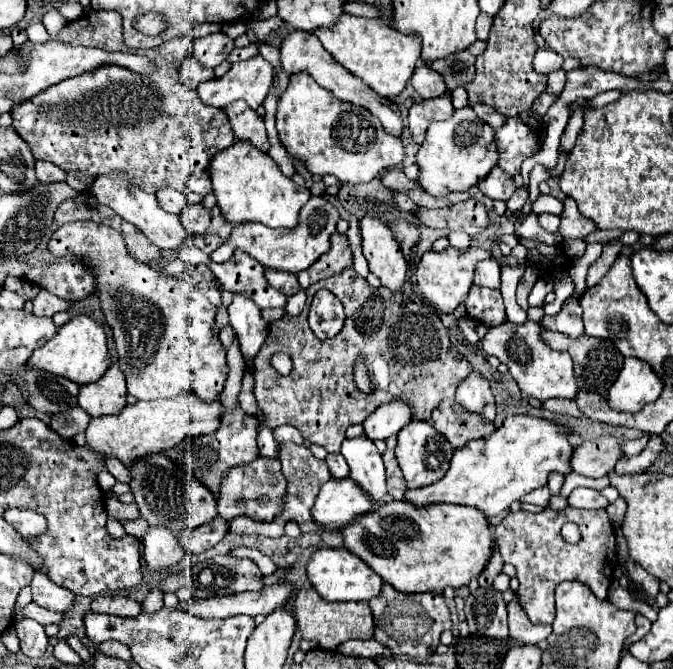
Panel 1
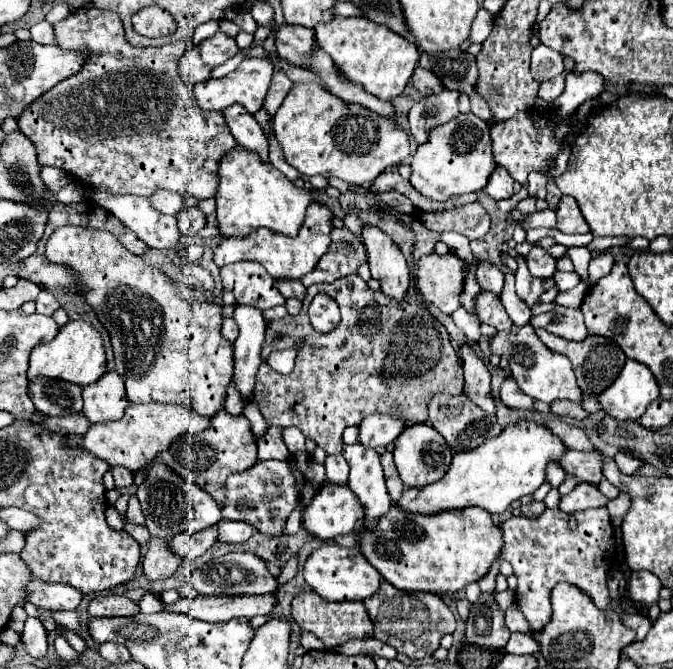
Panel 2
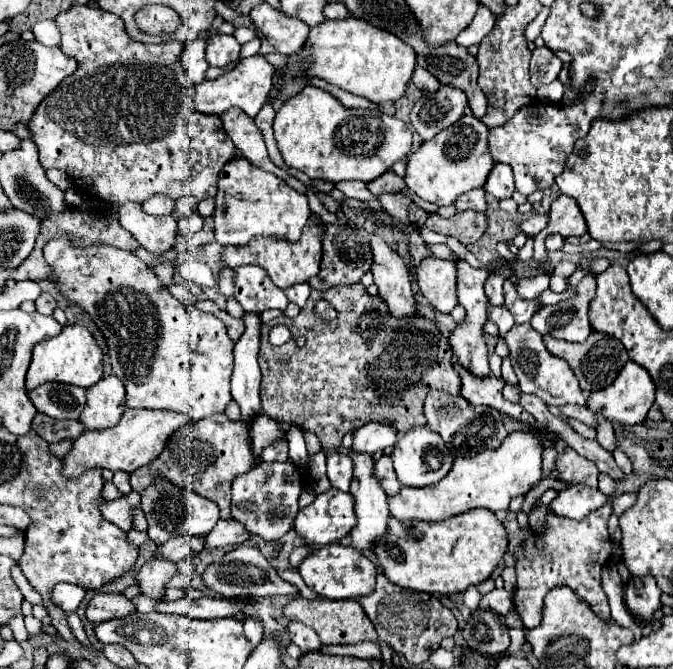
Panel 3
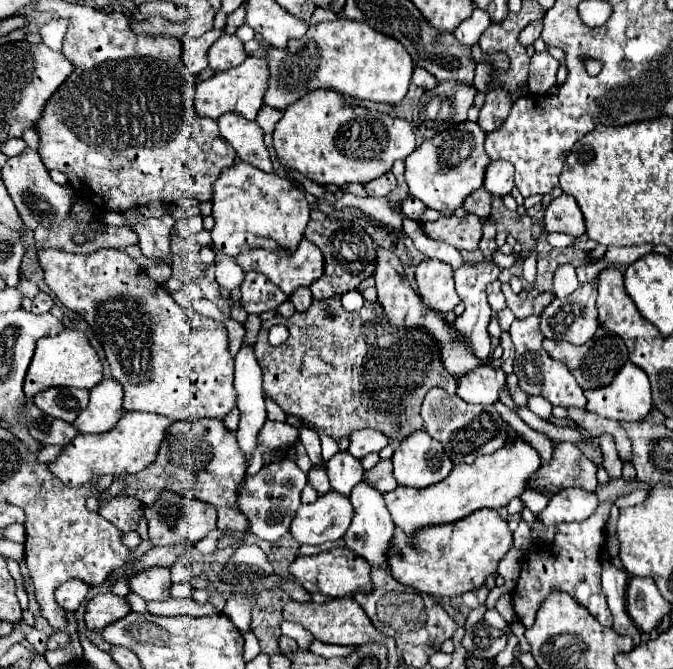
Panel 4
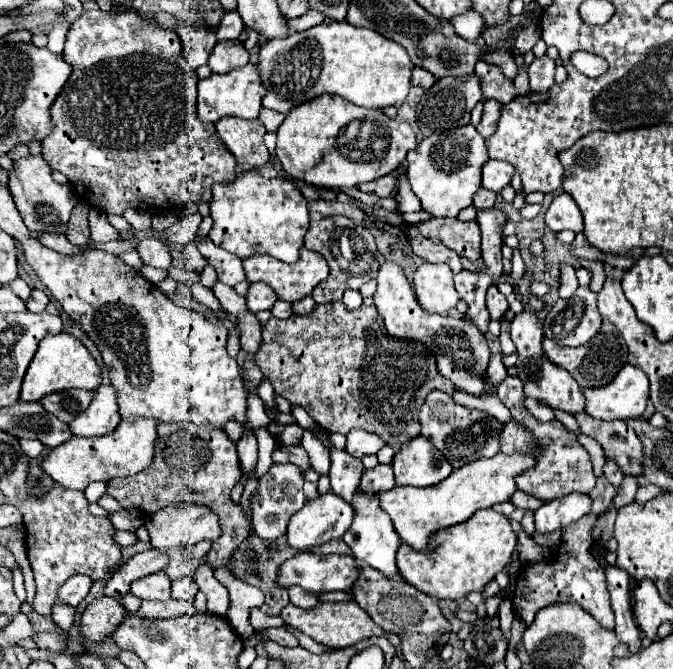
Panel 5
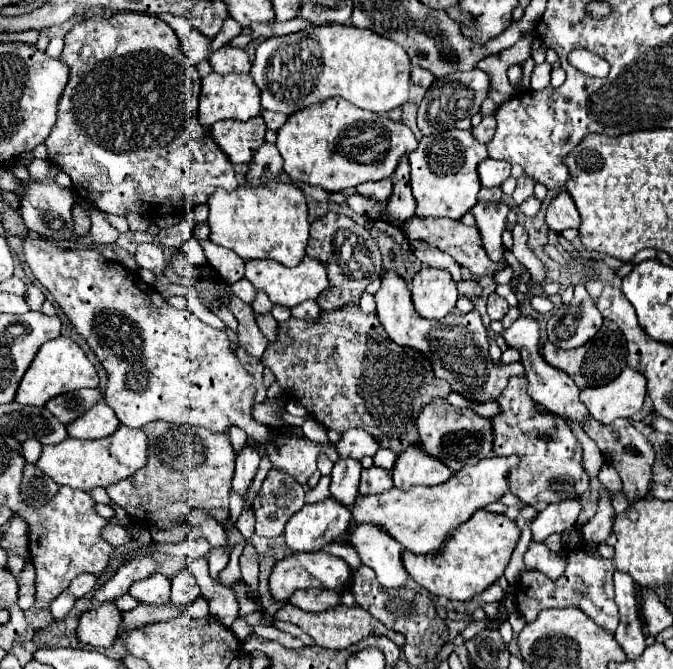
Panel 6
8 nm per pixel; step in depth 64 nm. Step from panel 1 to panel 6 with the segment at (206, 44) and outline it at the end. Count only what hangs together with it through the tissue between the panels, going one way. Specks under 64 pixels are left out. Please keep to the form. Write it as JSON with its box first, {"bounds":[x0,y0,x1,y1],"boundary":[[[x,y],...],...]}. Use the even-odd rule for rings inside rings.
{"bounds":[208,44,250,74],"boundary":[[[224,44],[212,56],[208,58],[210,66],[218,74],[230,74],[230,72],[248,72],[250,60],[244,48],[236,48],[232,44]]]}

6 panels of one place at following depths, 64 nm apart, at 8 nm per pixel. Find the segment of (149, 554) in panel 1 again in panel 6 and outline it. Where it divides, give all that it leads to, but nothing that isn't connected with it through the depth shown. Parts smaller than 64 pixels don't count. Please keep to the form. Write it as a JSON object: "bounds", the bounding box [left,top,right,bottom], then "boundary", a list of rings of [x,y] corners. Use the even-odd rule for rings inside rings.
{"bounds":[130,574,170,604],"boundary":[[[152,574],[130,586],[130,594],[146,604],[164,604],[170,600],[170,580],[162,574]]]}

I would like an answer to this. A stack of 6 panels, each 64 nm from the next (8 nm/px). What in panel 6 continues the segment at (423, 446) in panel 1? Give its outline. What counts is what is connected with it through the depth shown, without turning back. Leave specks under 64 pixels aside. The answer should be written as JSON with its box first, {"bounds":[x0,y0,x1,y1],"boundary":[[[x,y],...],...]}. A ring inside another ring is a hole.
{"bounds":[394,444,452,488],"boundary":[[[410,444],[406,452],[398,454],[394,464],[394,486],[410,488],[410,486],[436,486],[446,482],[452,476],[452,470],[442,464],[442,460],[434,456],[426,456],[422,452],[422,444]]]}

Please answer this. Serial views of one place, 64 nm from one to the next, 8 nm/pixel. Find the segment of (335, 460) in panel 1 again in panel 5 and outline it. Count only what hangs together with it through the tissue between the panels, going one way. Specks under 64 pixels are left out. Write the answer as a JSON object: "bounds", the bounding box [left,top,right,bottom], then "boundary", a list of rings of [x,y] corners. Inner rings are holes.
{"bounds":[329,444,364,502],"boundary":[[[329,444],[330,447],[330,484],[332,484],[332,492],[338,494],[340,498],[344,498],[346,502],[352,502],[354,492],[358,490],[360,484],[360,476],[364,472],[364,466],[358,458],[350,456],[344,450],[336,450],[336,447]]]}

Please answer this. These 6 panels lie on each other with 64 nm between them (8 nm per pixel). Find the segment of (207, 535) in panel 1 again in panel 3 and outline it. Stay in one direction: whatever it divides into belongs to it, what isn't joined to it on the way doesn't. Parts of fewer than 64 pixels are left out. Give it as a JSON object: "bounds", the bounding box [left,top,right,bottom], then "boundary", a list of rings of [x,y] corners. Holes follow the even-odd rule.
{"bounds":[156,536,204,562],"boundary":[[[178,536],[174,540],[168,540],[166,544],[158,546],[156,556],[168,558],[172,562],[180,562],[190,556],[198,556],[204,550],[204,538],[202,536]]]}

